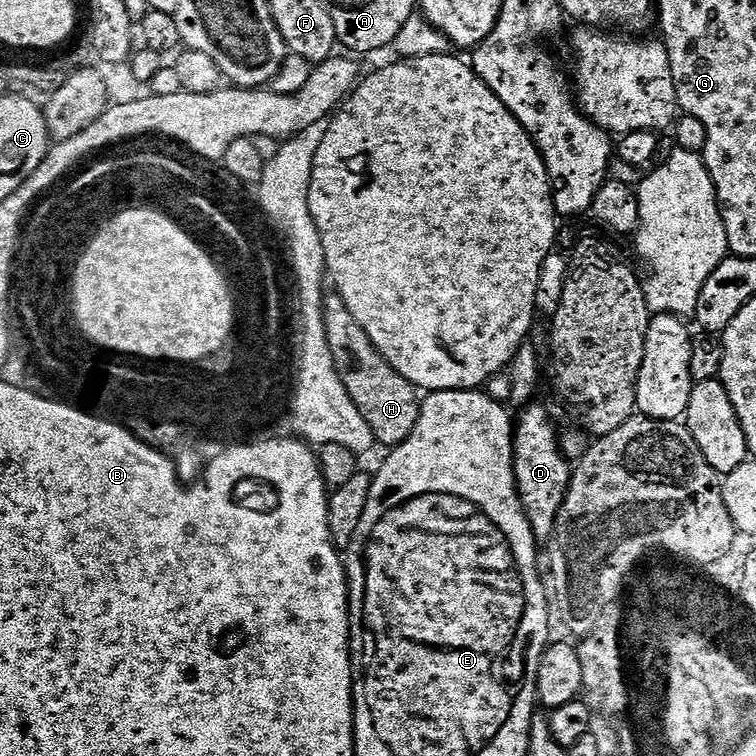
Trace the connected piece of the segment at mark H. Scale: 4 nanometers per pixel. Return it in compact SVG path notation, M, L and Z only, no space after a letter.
M338 294L329 295L324 301L324 325L338 378L342 378L346 394L350 394L354 406L358 406L358 414L366 418L370 430L376 436L376 444L385 444L385 449L391 450L406 442L418 422L421 393L410 381L402 378L402 374L398 374L390 362L386 362L374 342L370 342L366 330L354 322L354 314L350 314L346 302Z

